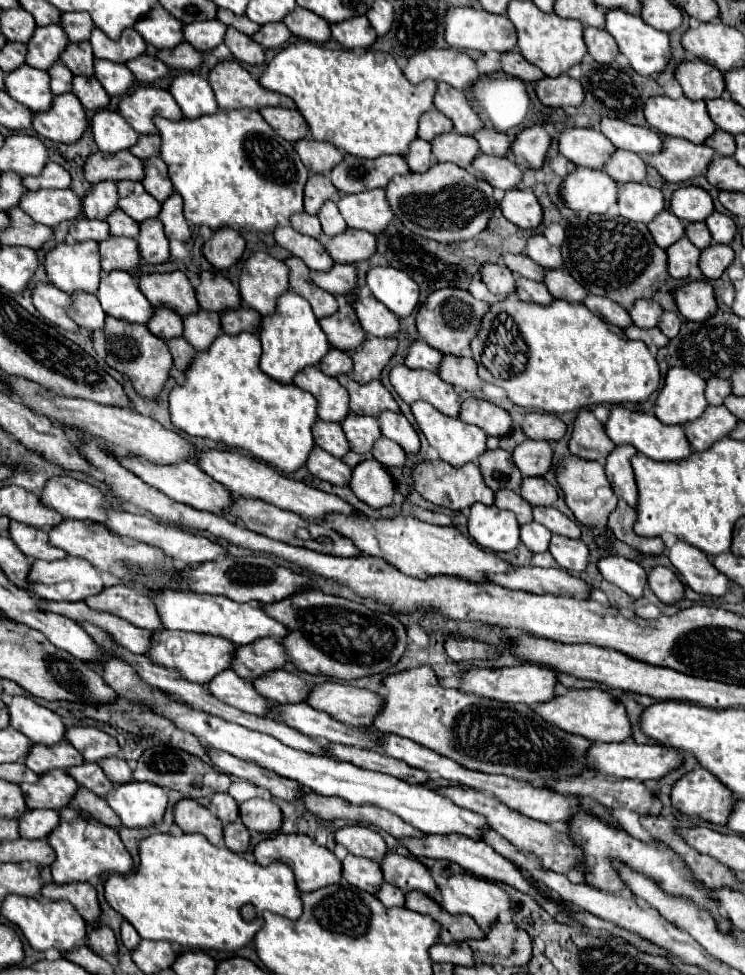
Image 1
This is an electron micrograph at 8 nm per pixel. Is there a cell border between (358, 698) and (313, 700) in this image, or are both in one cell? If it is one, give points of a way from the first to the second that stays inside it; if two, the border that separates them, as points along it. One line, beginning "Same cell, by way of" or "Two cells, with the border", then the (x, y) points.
Same cell, by way of (336, 695)

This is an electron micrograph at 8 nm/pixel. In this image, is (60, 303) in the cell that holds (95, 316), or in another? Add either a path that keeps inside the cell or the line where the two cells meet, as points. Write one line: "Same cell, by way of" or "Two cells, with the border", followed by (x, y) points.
Two cells, with the border (72, 296), (73, 303), (71, 309), (69, 310), (69, 316), (76, 323), (78, 323), (78, 325), (81, 328)

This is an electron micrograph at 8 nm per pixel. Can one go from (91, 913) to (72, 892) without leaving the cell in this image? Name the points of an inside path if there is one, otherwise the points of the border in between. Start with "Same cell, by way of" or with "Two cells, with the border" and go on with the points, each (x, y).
Same cell, by way of (81, 902)

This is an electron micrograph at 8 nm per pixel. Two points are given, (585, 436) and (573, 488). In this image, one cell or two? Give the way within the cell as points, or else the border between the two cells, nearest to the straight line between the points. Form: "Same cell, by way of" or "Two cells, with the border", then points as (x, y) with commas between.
Two cells, with the border (571, 454), (574, 455), (575, 458), (590, 461), (599, 461), (601, 464), (604, 464)

